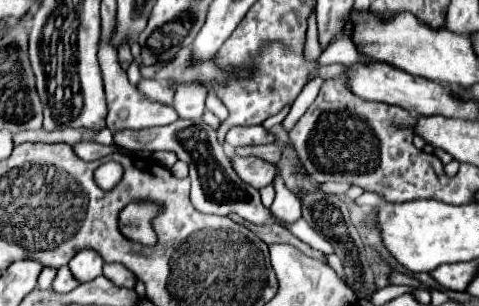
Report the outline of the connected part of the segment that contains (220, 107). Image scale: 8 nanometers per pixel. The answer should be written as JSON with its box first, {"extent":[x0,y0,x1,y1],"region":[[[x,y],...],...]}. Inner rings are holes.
{"extent":[207,93,227,121],"region":[[[213,93],[207,97],[207,109],[209,109],[211,113],[215,113],[221,121],[227,119],[227,107],[225,107],[225,105],[219,101],[219,97],[213,95]]]}

